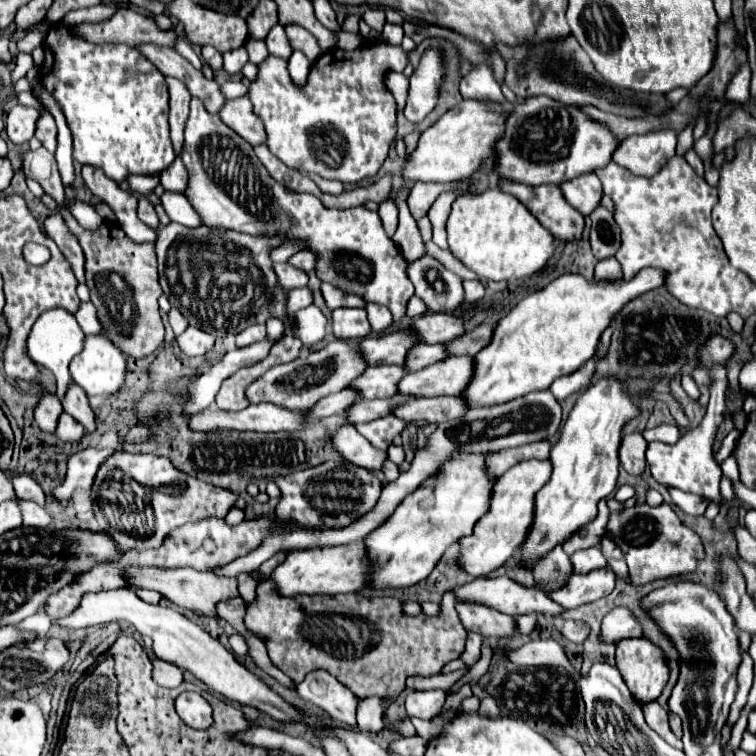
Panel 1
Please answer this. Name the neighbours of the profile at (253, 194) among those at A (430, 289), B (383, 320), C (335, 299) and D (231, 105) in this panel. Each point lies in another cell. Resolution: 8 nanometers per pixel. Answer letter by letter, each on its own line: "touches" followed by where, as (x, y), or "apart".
A: touches (410, 278)
B: touches (384, 306)
C: touches (344, 291)
D: touches (234, 130)

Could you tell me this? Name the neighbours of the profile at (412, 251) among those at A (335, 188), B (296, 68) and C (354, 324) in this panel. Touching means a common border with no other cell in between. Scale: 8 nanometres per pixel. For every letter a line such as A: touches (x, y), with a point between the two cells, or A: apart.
A: apart
B: apart
C: apart

